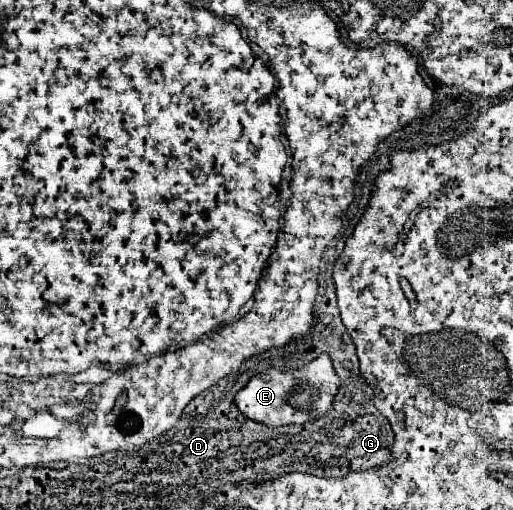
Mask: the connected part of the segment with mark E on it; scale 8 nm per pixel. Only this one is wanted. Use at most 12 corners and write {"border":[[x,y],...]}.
{"border":[[328,354],[268,368],[236,394],[264,426],[326,416],[338,394]]}

